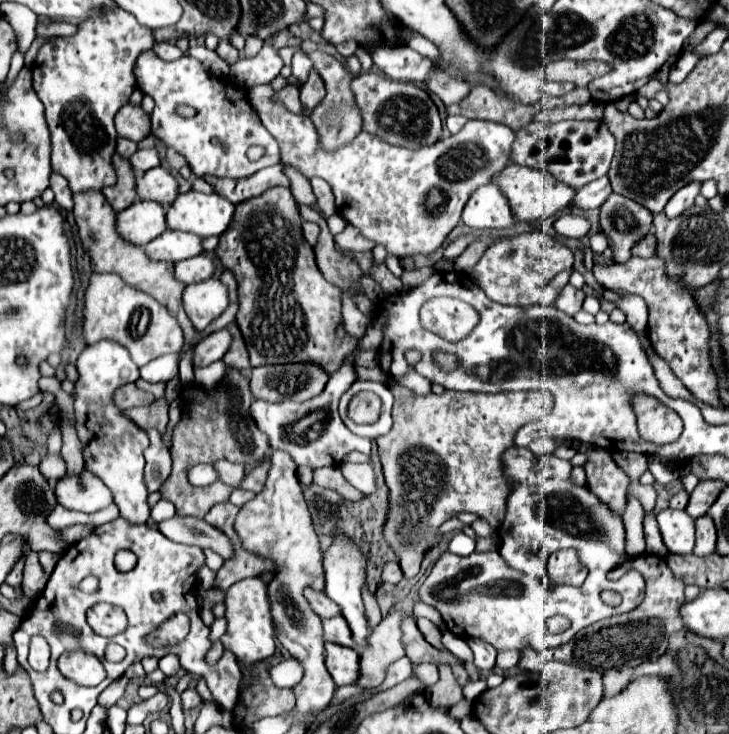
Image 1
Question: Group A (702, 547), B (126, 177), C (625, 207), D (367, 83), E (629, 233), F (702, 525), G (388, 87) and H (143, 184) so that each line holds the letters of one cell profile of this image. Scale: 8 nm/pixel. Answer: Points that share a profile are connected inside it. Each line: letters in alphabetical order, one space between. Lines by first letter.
A F
B
C E
D G
H

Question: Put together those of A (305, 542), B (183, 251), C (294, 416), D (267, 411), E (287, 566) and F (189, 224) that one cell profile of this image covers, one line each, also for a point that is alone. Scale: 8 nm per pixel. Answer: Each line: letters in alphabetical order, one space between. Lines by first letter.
A E
B
C D
F

